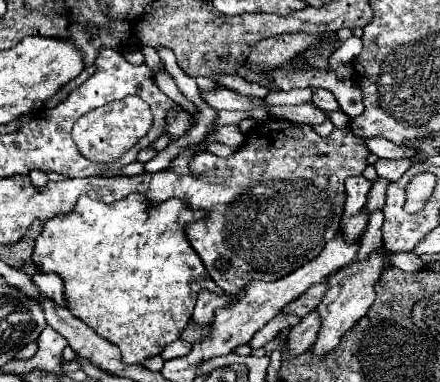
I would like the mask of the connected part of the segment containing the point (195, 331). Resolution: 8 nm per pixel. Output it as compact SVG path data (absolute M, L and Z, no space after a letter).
M193 321L183 329L183 333L181 333L181 339L185 339L187 343L197 343L197 341L203 341L203 337L207 337L209 335L209 325L203 325L203 327L199 327L199 325L195 325Z

